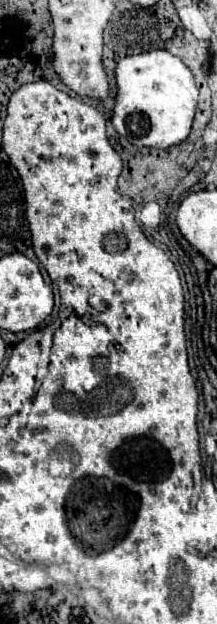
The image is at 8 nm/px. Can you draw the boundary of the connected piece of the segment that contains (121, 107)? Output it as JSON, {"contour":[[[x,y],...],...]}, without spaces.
{"contour":[[[165,49],[123,57],[117,65],[117,87],[113,127],[131,145],[169,149],[187,139],[199,91],[195,87],[193,73],[179,57]]]}

